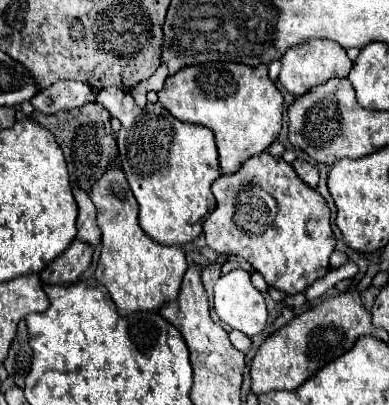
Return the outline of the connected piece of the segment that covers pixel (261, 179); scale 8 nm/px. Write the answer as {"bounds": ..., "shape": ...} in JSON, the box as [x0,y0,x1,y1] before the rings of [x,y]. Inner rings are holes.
{"bounds":[204,152,336,296],"shape":[[[268,152],[250,158],[240,172],[220,176],[212,184],[216,210],[204,222],[208,248],[218,254],[238,254],[260,272],[268,286],[286,296],[304,292],[312,282],[326,276],[330,270],[330,254],[336,248],[336,238],[330,228],[330,210],[324,198],[308,188],[282,158],[272,158]],[[270,198],[276,200],[276,210],[270,210]]]}

